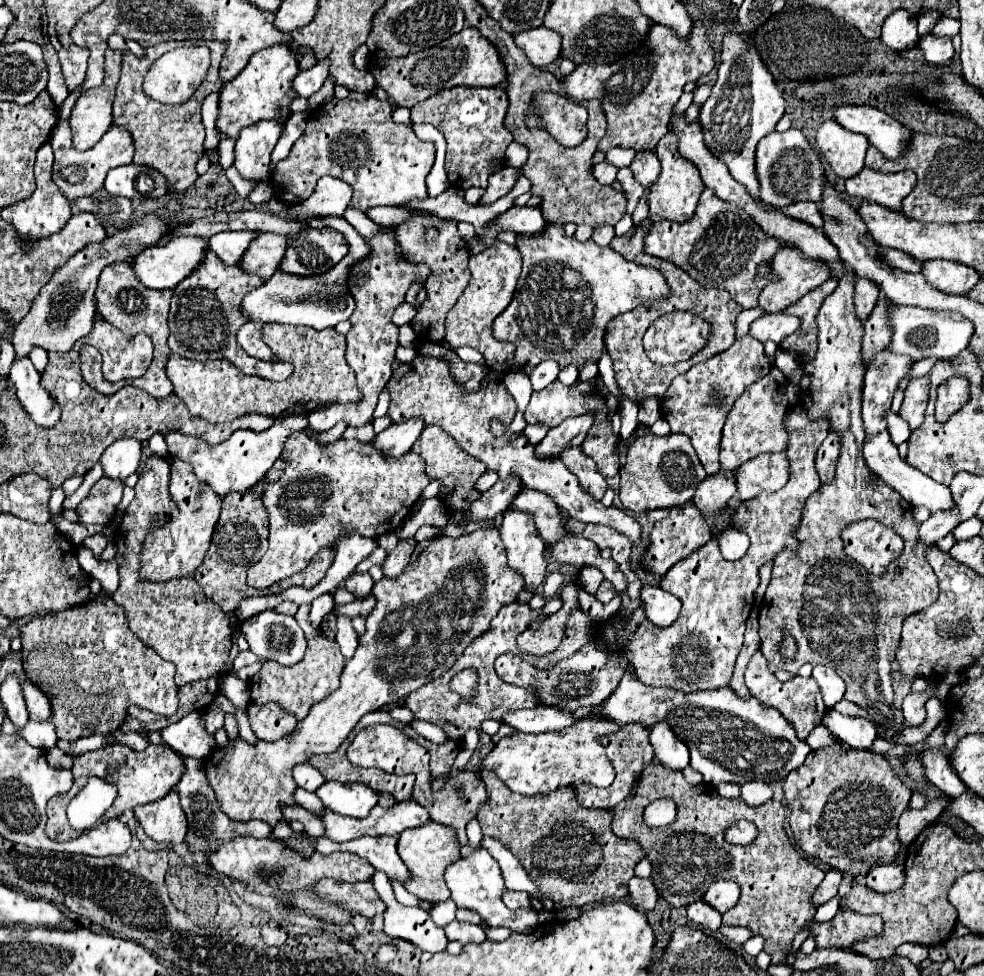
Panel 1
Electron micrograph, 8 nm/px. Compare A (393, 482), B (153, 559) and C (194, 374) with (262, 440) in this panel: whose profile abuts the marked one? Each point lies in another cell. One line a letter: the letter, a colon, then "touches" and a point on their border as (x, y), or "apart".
A: touches (288, 438)
B: touches (197, 477)
C: touches (291, 414)

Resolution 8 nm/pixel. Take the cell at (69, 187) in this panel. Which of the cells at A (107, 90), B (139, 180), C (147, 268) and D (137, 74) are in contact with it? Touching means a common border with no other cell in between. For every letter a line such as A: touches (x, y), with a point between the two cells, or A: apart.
A: touches (89, 147)
B: touches (112, 168)
C: apart
D: touches (132, 138)

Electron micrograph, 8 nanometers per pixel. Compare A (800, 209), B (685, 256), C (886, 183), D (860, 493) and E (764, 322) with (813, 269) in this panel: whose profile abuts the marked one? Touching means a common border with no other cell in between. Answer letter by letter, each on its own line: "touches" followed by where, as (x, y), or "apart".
A: apart
B: touches (774, 254)
C: apart
D: touches (809, 257)
E: touches (775, 311)

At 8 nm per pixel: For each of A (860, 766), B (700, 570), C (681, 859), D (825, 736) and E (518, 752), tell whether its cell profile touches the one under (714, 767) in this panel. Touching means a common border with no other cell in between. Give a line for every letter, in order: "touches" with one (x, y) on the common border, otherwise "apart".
A: touches (800, 766)
B: touches (673, 687)
C: touches (708, 784)
D: touches (808, 745)
E: touches (608, 717)

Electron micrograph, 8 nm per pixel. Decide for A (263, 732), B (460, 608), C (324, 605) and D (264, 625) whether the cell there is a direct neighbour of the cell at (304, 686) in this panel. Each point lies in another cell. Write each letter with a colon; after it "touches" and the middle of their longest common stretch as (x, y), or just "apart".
A: touches (279, 704)
B: touches (326, 696)
C: touches (310, 620)
D: touches (305, 649)

